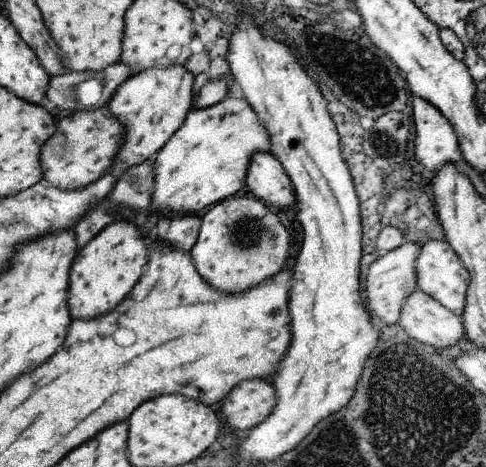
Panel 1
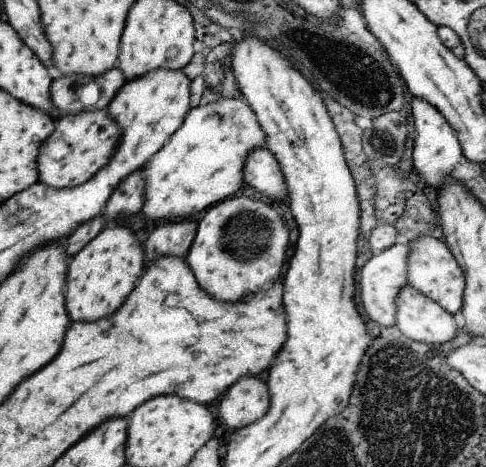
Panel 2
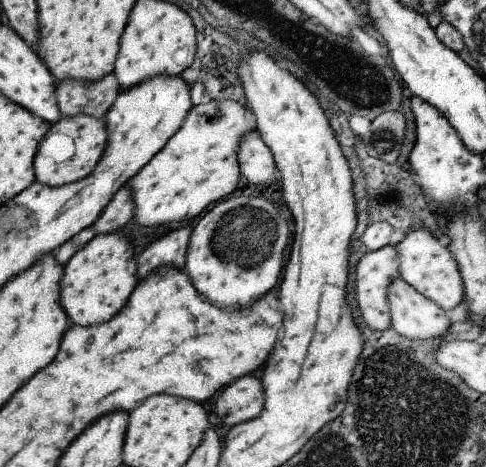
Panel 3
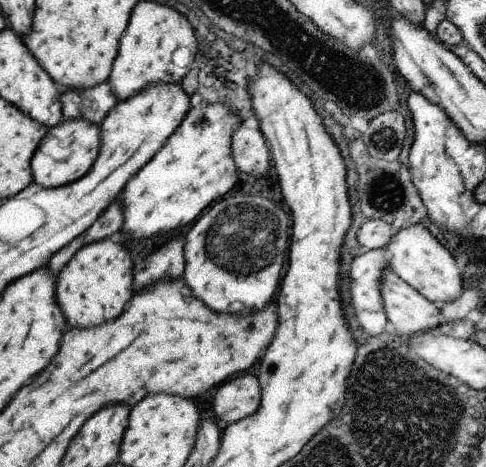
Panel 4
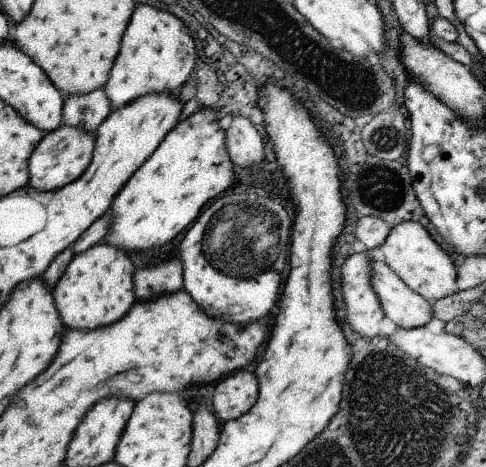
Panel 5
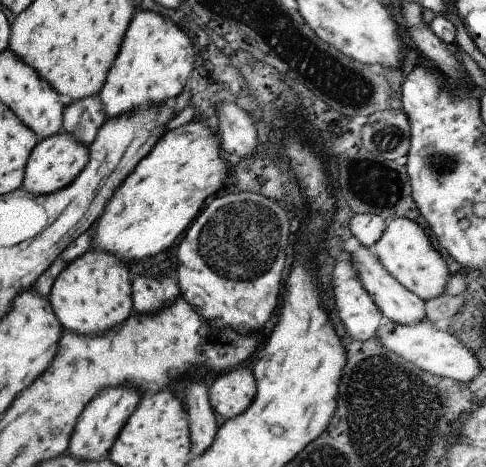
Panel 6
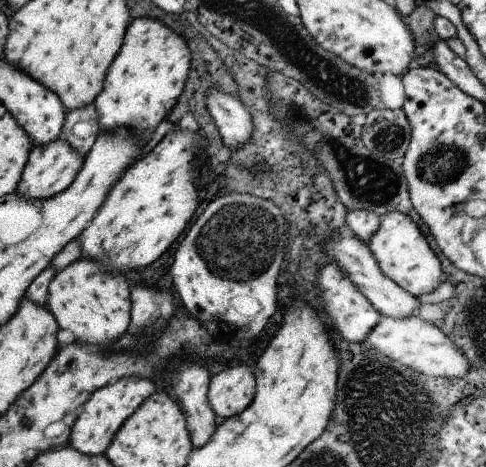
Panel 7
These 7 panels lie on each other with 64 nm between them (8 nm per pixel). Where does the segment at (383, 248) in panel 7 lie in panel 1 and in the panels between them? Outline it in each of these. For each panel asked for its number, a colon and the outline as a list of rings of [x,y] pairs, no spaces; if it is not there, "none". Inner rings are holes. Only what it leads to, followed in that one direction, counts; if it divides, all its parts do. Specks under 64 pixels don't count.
1: [[[441,238],[441,242],[437,240],[427,240],[421,242],[421,252],[419,258],[415,262],[415,288],[417,292],[423,292],[431,298],[435,298],[439,304],[443,304],[447,310],[451,310],[453,314],[463,314],[465,310],[465,298],[467,298],[467,288],[469,288],[469,272],[463,266],[463,262],[459,260],[459,256],[455,254],[455,250]]]
2: [[[417,236],[411,242],[407,242],[407,284],[419,292],[423,292],[427,298],[435,300],[443,310],[453,314],[463,306],[465,296],[465,274],[461,274],[461,266],[455,264],[453,256],[447,250],[449,246],[441,240],[435,240],[431,236]]]
3: [[[413,230],[409,234],[405,234],[397,244],[395,244],[395,252],[397,252],[397,270],[399,270],[399,278],[407,284],[411,284],[419,294],[423,294],[427,300],[435,302],[439,308],[449,310],[457,304],[463,302],[463,276],[459,276],[461,270],[457,270],[459,264],[455,264],[453,256],[449,256],[449,250],[443,248],[429,232],[425,230]]]
4: [[[409,226],[393,234],[391,242],[383,248],[387,256],[389,270],[393,270],[403,282],[415,288],[433,304],[445,304],[459,298],[461,292],[461,276],[455,266],[453,256],[423,228],[423,226]]]
5: [[[401,222],[393,226],[379,246],[379,252],[383,254],[383,262],[417,294],[421,294],[429,304],[433,304],[437,298],[447,298],[457,292],[455,288],[455,270],[445,252],[429,238],[429,234],[421,228],[417,222]]]
6: [[[395,216],[383,222],[383,234],[379,234],[379,242],[373,246],[375,258],[379,264],[383,264],[383,270],[403,288],[407,288],[411,294],[419,296],[419,300],[431,300],[433,296],[439,296],[443,292],[443,286],[447,282],[447,266],[441,260],[441,256],[431,248],[427,236],[423,230],[411,222],[405,216]]]

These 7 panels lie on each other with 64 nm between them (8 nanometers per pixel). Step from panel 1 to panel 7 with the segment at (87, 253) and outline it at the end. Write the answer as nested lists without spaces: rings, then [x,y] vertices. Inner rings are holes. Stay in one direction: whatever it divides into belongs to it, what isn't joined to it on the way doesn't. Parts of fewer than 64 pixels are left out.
[[[75,260],[57,272],[47,284],[47,310],[59,324],[59,330],[69,330],[75,344],[105,348],[111,346],[129,326],[129,290],[123,272],[107,272],[103,266],[89,260]]]

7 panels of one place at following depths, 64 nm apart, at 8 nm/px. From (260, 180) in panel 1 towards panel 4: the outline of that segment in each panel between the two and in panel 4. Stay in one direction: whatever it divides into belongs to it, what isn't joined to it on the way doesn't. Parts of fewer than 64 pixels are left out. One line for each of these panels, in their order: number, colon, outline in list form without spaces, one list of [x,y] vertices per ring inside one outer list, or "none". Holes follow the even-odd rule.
2: [[[263,146],[263,148],[253,148],[243,164],[243,180],[259,190],[261,194],[273,198],[283,198],[287,196],[285,192],[285,178],[281,172],[281,166],[277,158]]]
3: [[[249,130],[243,134],[243,140],[239,142],[239,170],[243,176],[253,182],[269,188],[269,184],[275,180],[275,166],[269,152],[271,148],[259,138],[257,130]]]
4: [[[243,120],[235,128],[235,134],[231,138],[233,146],[233,160],[235,166],[239,166],[239,172],[245,174],[263,174],[269,166],[269,150],[263,142],[265,136],[259,134],[259,130],[249,130],[243,126]]]

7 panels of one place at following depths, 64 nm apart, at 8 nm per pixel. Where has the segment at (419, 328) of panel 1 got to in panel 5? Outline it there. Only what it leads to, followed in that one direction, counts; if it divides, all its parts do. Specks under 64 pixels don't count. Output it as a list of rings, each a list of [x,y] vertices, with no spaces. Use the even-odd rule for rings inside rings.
[[[369,258],[369,278],[375,290],[383,314],[397,324],[397,328],[413,330],[431,324],[431,304],[417,292],[413,292],[385,262]]]

